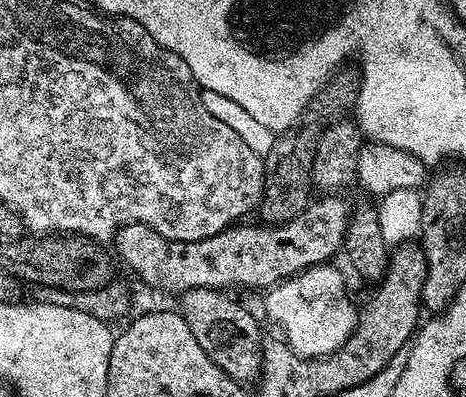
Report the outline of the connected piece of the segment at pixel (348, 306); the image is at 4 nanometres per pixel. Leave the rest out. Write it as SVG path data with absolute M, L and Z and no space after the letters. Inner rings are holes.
M332 264L304 269L267 291L266 312L282 328L282 338L292 352L320 359L336 352L356 328L357 305L348 300L341 272Z

